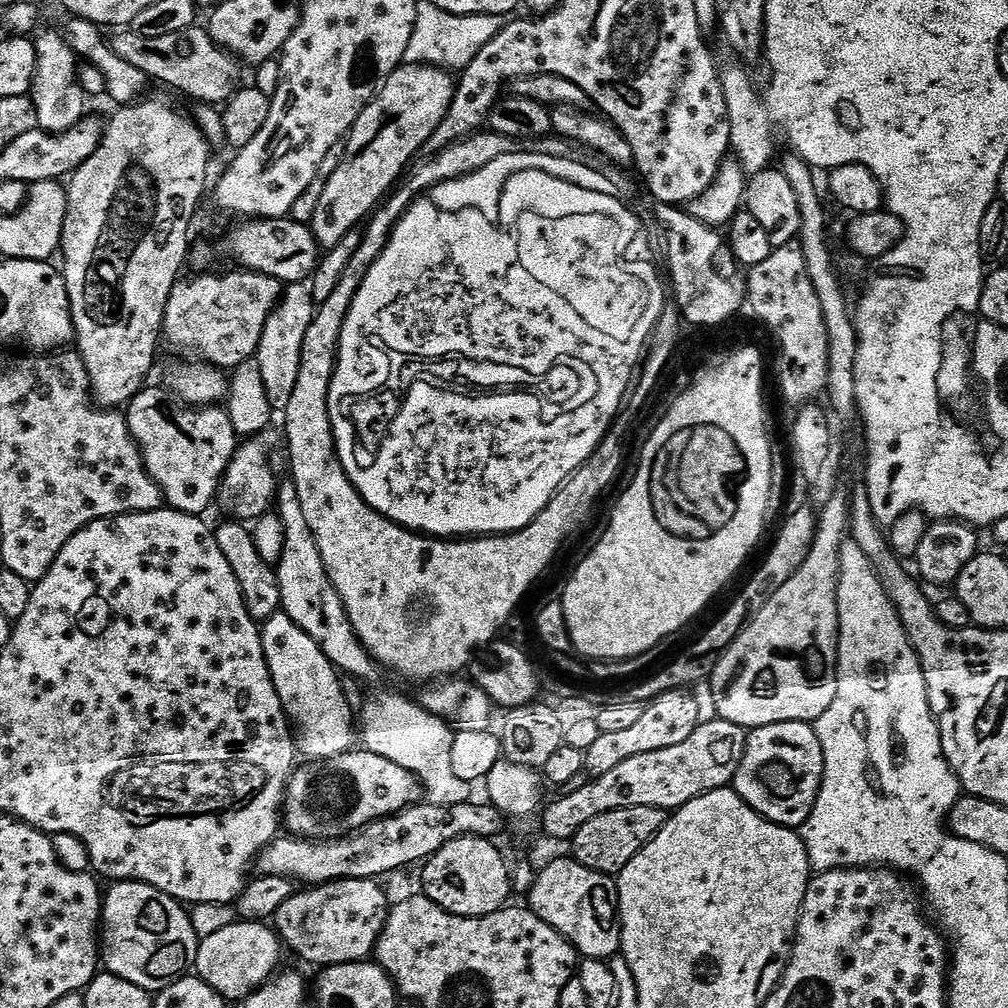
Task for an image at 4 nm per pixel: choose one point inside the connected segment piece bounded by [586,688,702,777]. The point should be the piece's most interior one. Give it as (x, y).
(671, 717)

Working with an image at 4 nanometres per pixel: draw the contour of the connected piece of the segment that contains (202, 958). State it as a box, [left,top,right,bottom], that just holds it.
[194,922,282,1002]

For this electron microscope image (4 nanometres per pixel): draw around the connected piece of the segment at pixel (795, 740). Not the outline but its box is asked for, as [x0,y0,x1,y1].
[734,720,822,829]

